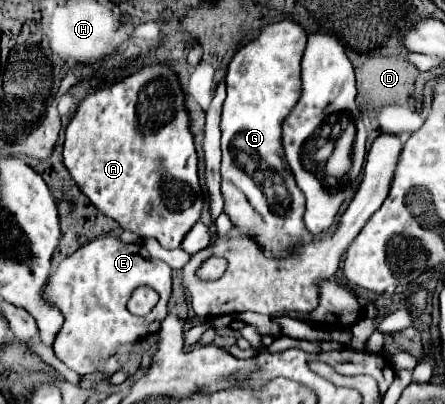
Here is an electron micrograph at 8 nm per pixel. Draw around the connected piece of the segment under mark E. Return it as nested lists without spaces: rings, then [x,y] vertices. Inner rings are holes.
[[[97,237],[53,269],[45,295],[65,317],[53,341],[55,357],[79,375],[87,375],[95,371],[95,355],[107,359],[119,343],[141,341],[159,331],[171,295],[171,271],[167,263],[151,259],[139,243],[121,243],[117,237]],[[139,285],[149,285],[159,293],[159,303],[145,317],[135,317],[125,307],[131,291]]]

